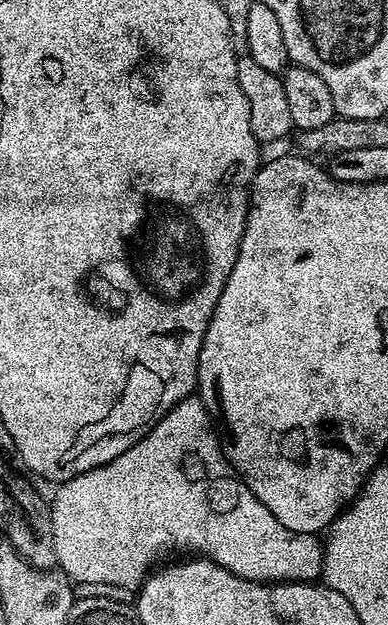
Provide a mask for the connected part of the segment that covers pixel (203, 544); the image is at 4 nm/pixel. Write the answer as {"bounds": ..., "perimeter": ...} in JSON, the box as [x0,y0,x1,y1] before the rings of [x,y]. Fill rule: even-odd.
{"bounds":[49,397,325,589],"perimeter":[[[198,397],[179,401],[159,423],[155,423],[153,427],[147,430],[145,437],[136,441],[136,445],[132,445],[132,449],[120,453],[120,457],[116,457],[94,469],[88,469],[76,477],[72,477],[67,483],[57,484],[55,491],[58,492],[55,493],[54,499],[52,497],[49,506],[52,537],[55,539],[56,563],[62,574],[75,584],[116,585],[127,589],[141,588],[155,566],[153,563],[161,555],[168,554],[169,551],[186,551],[182,553],[210,559],[216,565],[236,573],[236,577],[244,577],[253,583],[271,584],[279,581],[308,583],[317,580],[322,574],[322,562],[325,555],[323,540],[318,535],[297,535],[288,529],[284,529],[284,525],[280,525],[280,521],[276,521],[276,517],[272,517],[272,513],[268,513],[268,509],[264,509],[264,505],[254,496],[252,489],[248,489],[248,485],[234,472],[234,467],[227,461],[226,453],[222,450],[222,440],[216,430],[216,424],[211,415],[206,412],[206,406],[202,404],[201,398]]]}

